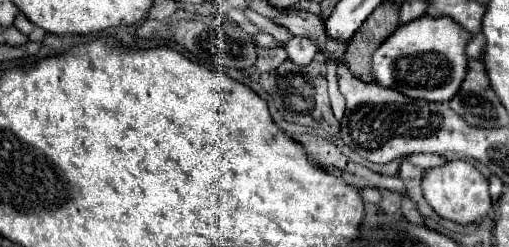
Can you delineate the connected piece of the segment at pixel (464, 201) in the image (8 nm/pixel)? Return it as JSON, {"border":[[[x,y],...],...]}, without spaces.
{"border":[[[447,161],[441,167],[429,169],[423,179],[423,193],[425,193],[427,203],[435,209],[435,213],[439,217],[449,219],[459,225],[469,225],[469,223],[481,221],[493,209],[487,179],[467,161]]]}

